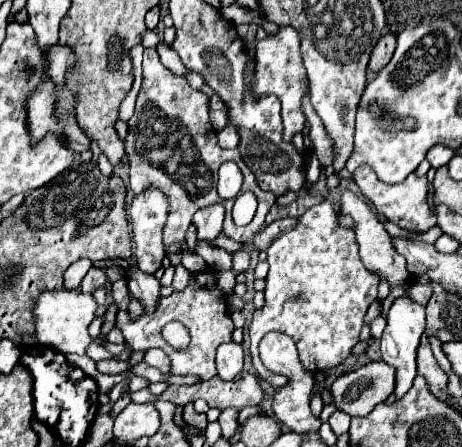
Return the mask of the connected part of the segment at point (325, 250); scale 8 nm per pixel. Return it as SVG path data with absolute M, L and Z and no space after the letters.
M324 200L322 204L312 206L310 210L306 210L300 216L296 228L282 234L268 248L268 264L270 264L270 272L268 272L266 290L264 290L266 292L266 302L260 310L254 312L252 322L250 322L250 342L252 342L250 352L252 352L252 360L254 360L254 366L260 374L260 378L264 378L272 386L280 388L280 386L286 384L286 376L270 372L268 368L264 368L264 364L260 360L258 344L260 344L262 336L266 336L268 332L288 334L298 346L302 366L312 374L316 374L320 370L336 368L338 364L342 364L350 356L352 348L360 340L364 314L378 296L378 278L364 268L364 264L358 256L356 234L352 230L346 230L346 228L338 226L336 212L334 212L334 208L330 206L328 200Z

